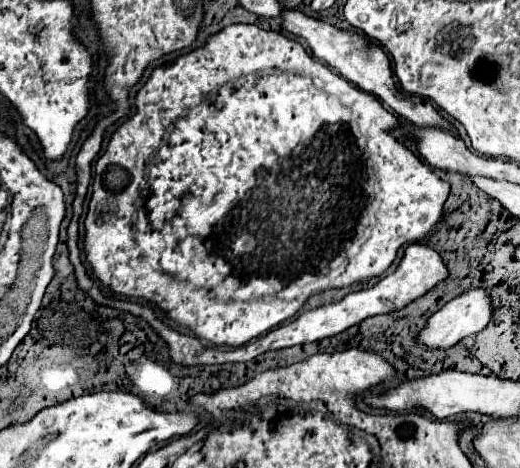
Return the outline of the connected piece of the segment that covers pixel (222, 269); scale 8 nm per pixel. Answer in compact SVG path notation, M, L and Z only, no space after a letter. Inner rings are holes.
M229 24L223 30L211 34L201 48L195 48L187 54L177 56L171 64L153 68L149 80L135 94L133 112L111 134L107 150L97 158L95 178L93 178L93 196L89 202L87 216L85 216L85 240L83 240L85 258L87 258L89 266L93 268L93 276L103 286L109 286L109 290L113 294L121 294L127 298L139 298L139 300L159 306L163 312L167 312L169 320L185 326L191 334L195 334L201 340L207 340L215 346L231 346L231 348L243 346L249 340L253 340L255 336L261 336L261 334L269 332L271 328L275 328L277 324L281 324L283 320L295 316L303 308L303 304L307 302L309 296L331 290L331 288L347 288L351 284L381 276L391 266L391 262L397 258L397 252L401 246L425 240L429 236L429 232L435 228L435 224L443 222L443 206L449 196L451 184L441 180L399 138L395 138L393 130L397 126L399 126L399 120L393 114L389 114L375 100L375 96L355 88L343 76L327 70L323 64L313 60L297 40L291 40L279 32L273 32L273 30L269 30L269 32L261 30L255 24ZM339 96L351 96L351 100L341 102ZM283 184L295 184L295 190L283 188ZM143 198L145 198L145 202L141 204L141 208L135 208L135 204ZM239 200L259 200L259 204L263 204L263 200L267 200L267 204L271 204L271 206L247 206L247 208L241 206L239 208ZM147 262L151 262L153 266L157 264L165 272L155 272L155 268L151 268L151 264L147 264Z

